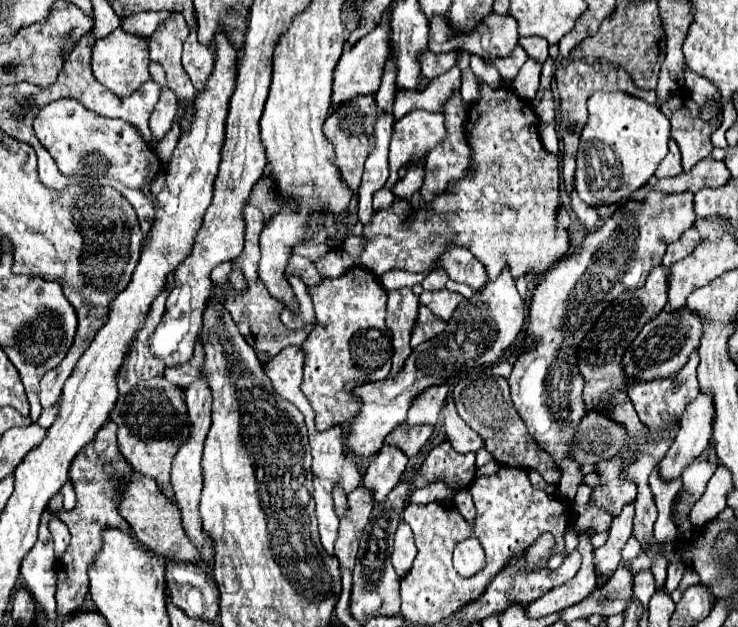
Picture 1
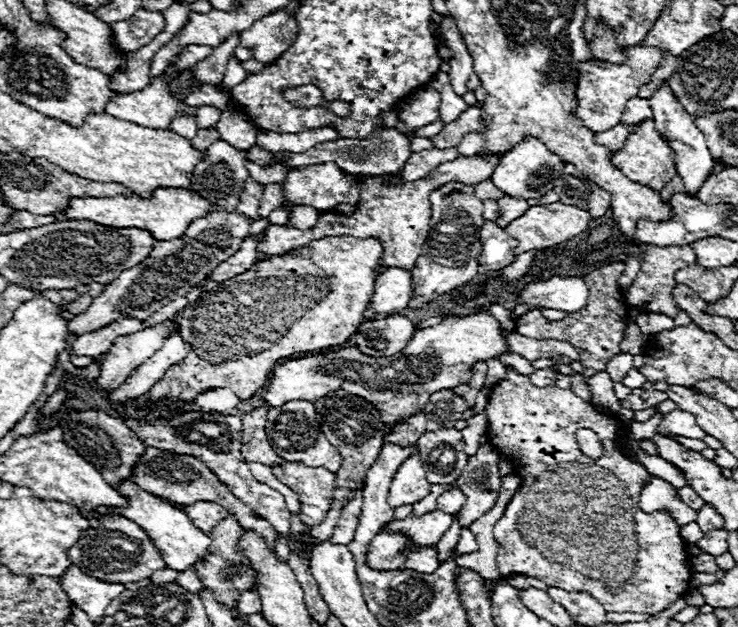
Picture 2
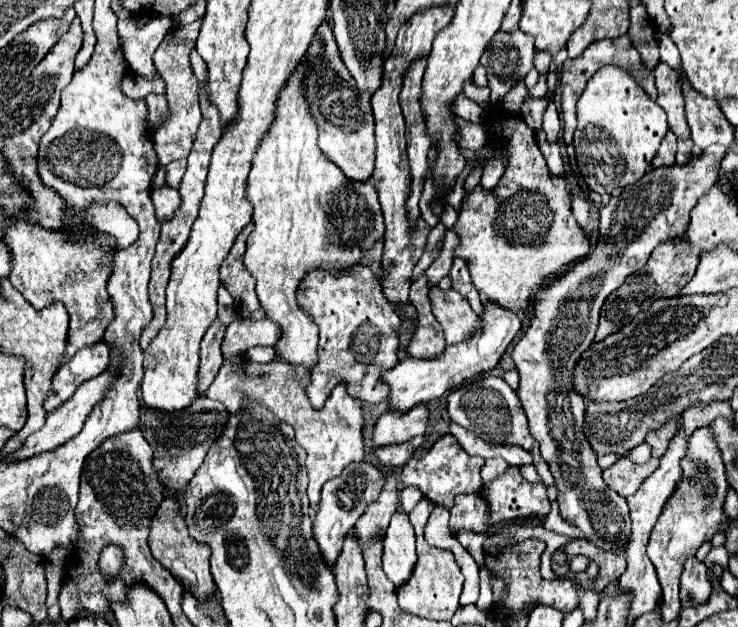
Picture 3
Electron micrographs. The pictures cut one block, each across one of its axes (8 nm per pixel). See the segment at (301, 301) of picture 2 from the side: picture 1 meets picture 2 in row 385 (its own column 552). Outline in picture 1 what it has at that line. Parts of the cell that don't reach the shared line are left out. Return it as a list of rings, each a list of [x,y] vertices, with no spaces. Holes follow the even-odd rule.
[[[480,84],[482,94],[480,100],[468,110],[466,124],[466,140],[472,144],[472,156],[476,156],[476,172],[468,176],[468,180],[460,180],[460,184],[452,184],[448,192],[436,196],[428,208],[418,204],[420,216],[408,224],[408,228],[400,228],[400,212],[404,212],[404,200],[398,198],[392,208],[384,212],[376,212],[372,216],[372,224],[364,230],[366,248],[360,256],[360,264],[376,276],[388,270],[408,270],[408,272],[428,272],[432,264],[452,246],[468,248],[486,268],[490,280],[496,280],[504,268],[510,270],[512,278],[520,276],[544,276],[552,264],[560,258],[568,256],[570,250],[570,234],[564,228],[558,228],[558,208],[560,208],[560,162],[554,154],[548,154],[538,136],[538,120],[534,110],[526,100],[520,100],[510,86],[500,86],[496,90]]]

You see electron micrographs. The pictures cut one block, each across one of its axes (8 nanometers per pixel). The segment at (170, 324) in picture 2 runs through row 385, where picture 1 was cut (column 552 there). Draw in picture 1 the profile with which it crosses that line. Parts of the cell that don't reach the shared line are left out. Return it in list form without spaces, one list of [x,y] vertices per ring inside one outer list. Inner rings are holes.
[[[550,90],[542,96],[542,102],[536,108],[536,116],[538,116],[538,120],[542,124],[554,122],[554,98],[552,98],[552,92]]]

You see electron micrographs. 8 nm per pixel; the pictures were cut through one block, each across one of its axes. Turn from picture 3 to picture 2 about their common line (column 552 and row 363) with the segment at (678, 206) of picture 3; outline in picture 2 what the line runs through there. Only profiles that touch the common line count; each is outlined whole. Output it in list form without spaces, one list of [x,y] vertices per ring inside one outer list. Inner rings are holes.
[[[478,312],[472,316],[448,316],[440,324],[418,330],[408,346],[388,358],[372,358],[362,354],[358,348],[338,348],[326,354],[286,360],[272,370],[270,384],[264,386],[262,398],[268,406],[282,406],[290,400],[310,400],[326,396],[332,390],[346,390],[368,398],[380,414],[386,428],[408,418],[408,414],[418,414],[428,402],[430,394],[442,388],[456,388],[472,378],[474,364],[486,362],[490,358],[498,360],[502,354],[508,354],[506,330],[500,322],[488,314]]]

